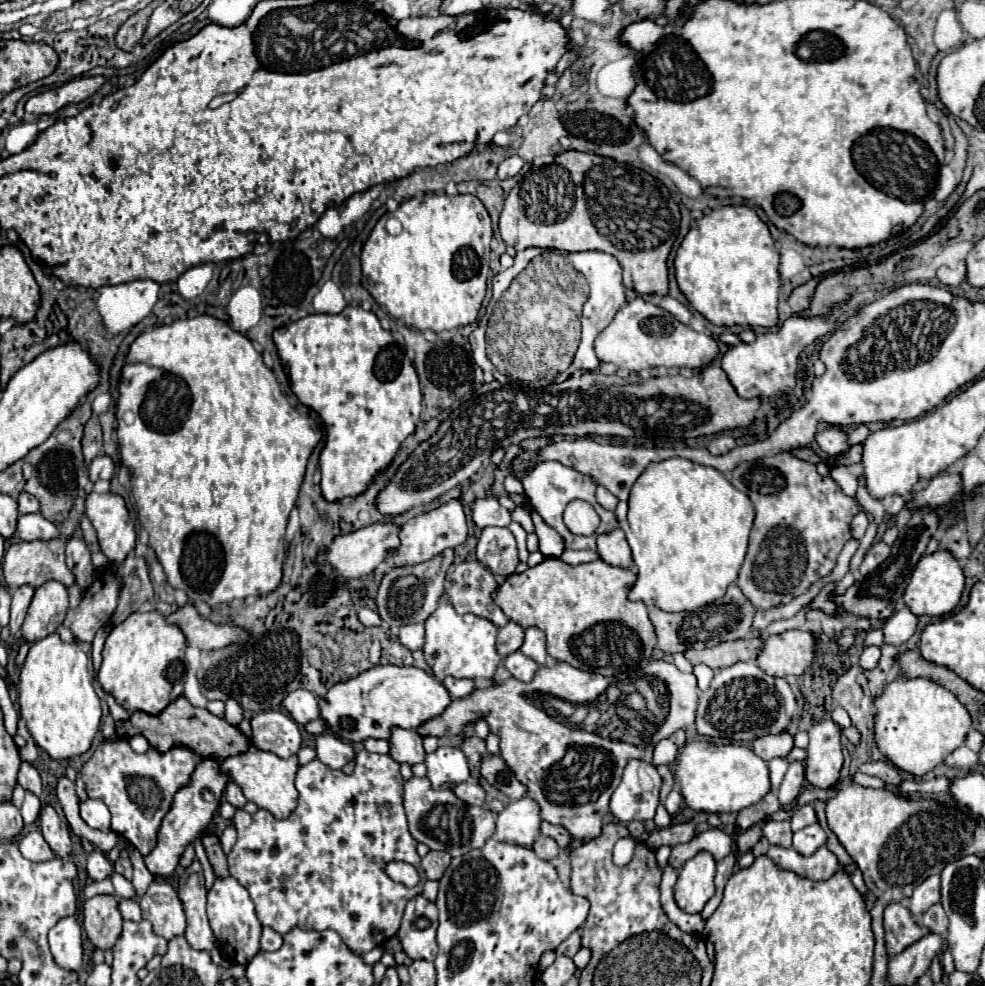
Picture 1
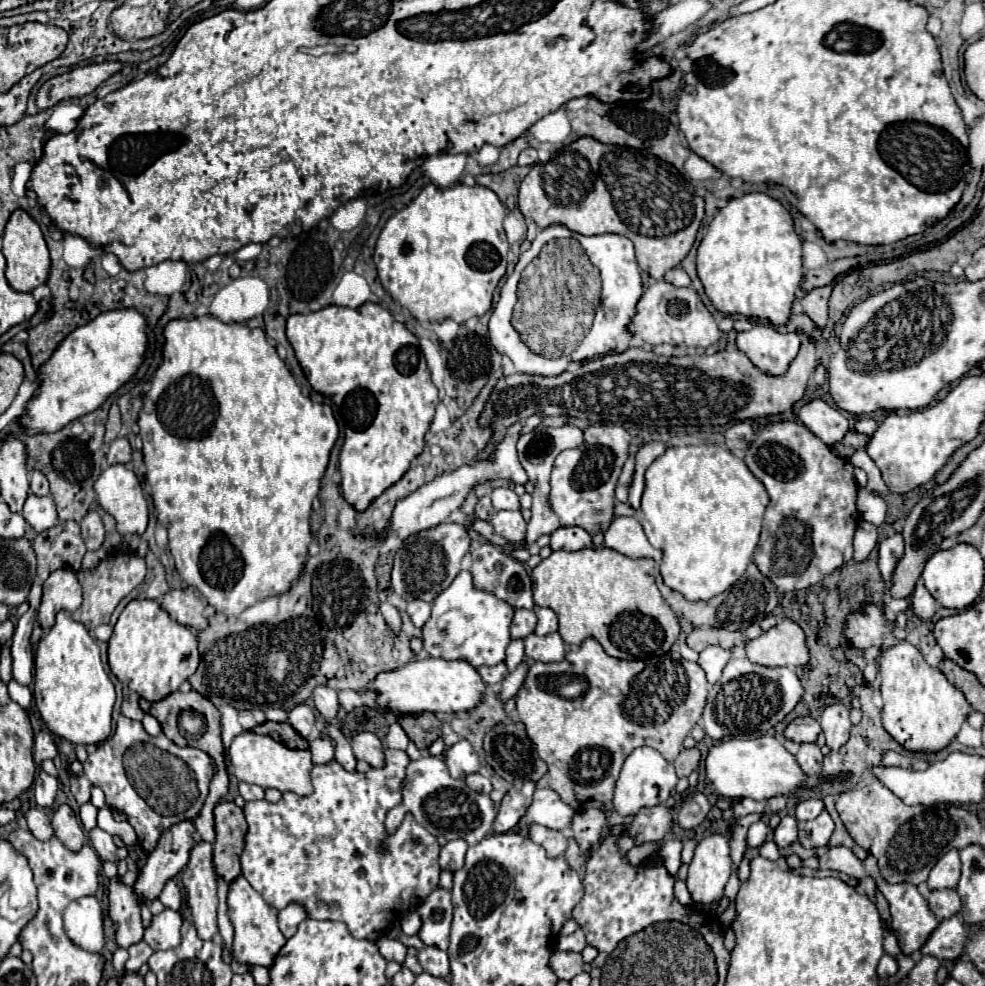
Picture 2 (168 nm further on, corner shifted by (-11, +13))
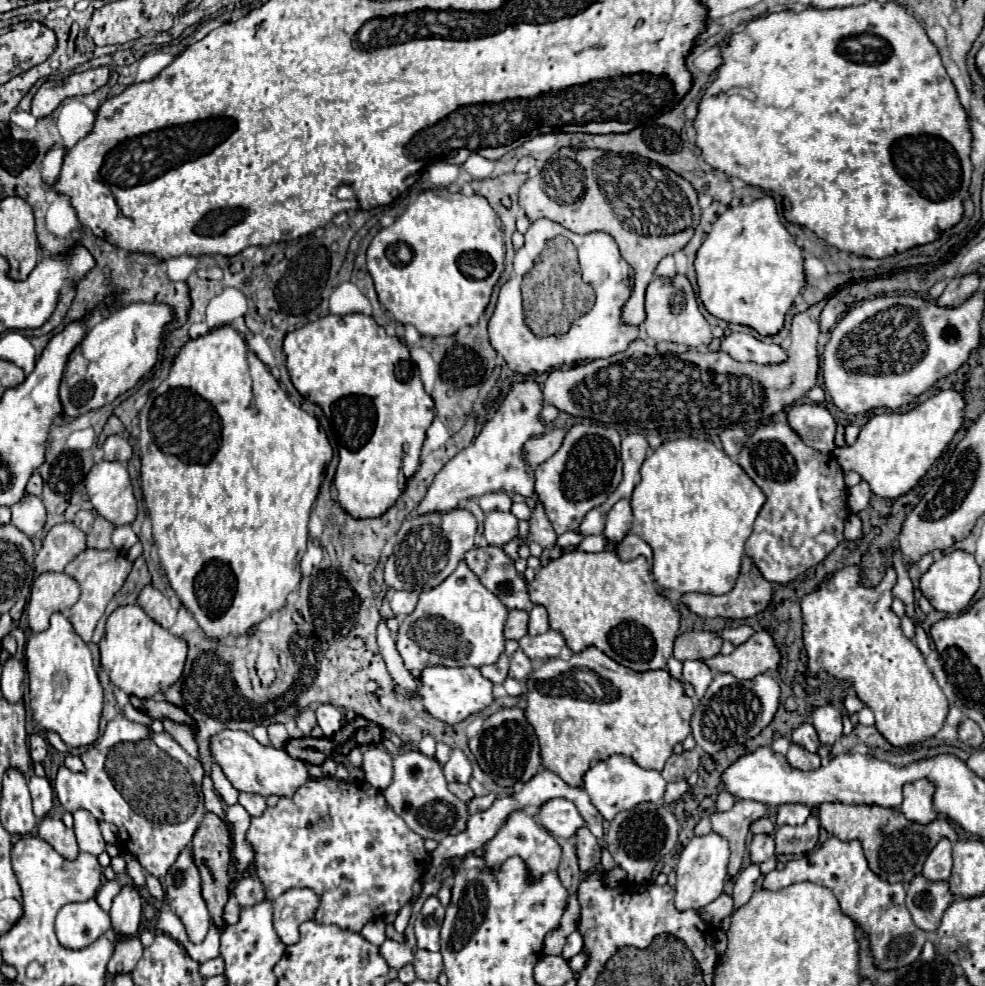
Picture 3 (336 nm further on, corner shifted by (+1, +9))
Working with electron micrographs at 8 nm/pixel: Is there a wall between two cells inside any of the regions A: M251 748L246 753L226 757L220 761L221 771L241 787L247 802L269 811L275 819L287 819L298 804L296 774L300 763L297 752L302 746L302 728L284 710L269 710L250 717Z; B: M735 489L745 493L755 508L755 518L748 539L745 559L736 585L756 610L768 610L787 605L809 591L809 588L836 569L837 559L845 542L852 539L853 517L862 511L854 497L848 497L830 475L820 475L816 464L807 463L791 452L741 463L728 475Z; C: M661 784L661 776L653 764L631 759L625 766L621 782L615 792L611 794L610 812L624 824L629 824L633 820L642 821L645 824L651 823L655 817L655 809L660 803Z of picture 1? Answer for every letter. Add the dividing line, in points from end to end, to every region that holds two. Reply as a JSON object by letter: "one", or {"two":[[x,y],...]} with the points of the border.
{"A":{"two":[[251,747],[274,752],[283,758],[287,758],[292,754],[295,755]]},"B":"one","C":"one"}

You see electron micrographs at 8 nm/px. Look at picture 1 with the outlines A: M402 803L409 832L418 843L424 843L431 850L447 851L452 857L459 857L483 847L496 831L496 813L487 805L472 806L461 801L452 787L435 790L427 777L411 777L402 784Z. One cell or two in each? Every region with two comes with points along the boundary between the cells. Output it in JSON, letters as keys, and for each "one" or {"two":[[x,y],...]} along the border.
{"A":"one"}

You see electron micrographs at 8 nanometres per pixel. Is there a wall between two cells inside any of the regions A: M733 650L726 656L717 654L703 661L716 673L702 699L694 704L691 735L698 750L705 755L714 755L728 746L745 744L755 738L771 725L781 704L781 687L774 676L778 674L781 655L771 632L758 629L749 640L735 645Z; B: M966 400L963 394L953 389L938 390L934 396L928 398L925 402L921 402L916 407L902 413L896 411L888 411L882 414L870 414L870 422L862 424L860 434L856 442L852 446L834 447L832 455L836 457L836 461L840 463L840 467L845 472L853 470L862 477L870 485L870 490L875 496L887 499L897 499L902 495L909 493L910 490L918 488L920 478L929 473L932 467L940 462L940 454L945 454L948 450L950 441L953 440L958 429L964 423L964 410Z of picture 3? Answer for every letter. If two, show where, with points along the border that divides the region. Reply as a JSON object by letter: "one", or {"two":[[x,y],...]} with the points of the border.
{"A":{"two":[[716,672],[727,671],[739,679],[749,679],[763,672],[774,674]]},"B":"one"}

